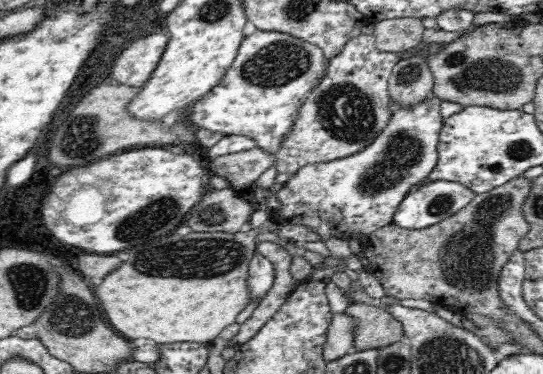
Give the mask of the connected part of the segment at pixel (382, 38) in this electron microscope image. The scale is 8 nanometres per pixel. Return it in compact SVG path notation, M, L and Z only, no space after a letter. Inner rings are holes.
M391 18L374 23L374 41L383 52L403 54L423 42L426 28L418 18Z

